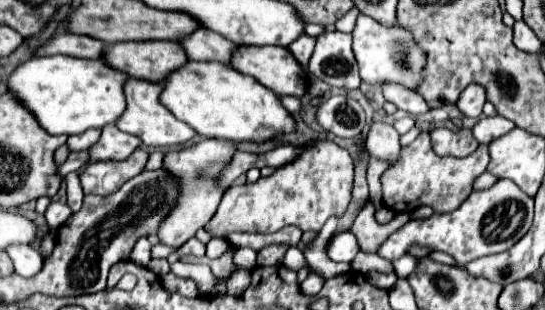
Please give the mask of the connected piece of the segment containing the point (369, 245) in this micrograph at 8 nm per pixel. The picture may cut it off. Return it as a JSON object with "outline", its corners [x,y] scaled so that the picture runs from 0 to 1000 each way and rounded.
{"outline":[[[677,642],[673,661],[670,661],[670,674],[662,681],[662,694],[651,706],[651,719],[648,719],[648,732],[644,732],[648,758],[655,758],[659,790],[662,790],[670,810],[677,810],[677,816],[688,816],[688,810],[695,803],[695,790],[699,790],[710,765],[754,706],[750,687],[730,687],[712,723],[695,726],[695,719],[688,713],[684,687],[688,687],[688,661],[684,661],[684,648]]]}

